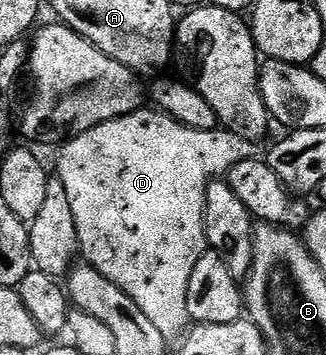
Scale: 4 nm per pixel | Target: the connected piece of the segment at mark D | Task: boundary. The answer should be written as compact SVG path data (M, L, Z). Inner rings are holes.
M139 107L135 113L129 113L123 117L112 119L108 123L100 123L88 131L84 131L79 137L71 137L57 150L58 153L58 173L57 180L64 183L64 191L68 191L68 204L72 207L72 216L76 219L76 235L78 236L78 247L81 256L89 264L94 265L102 275L108 278L120 291L148 315L148 320L159 329L160 335L167 339L178 339L187 332L191 324L188 315L188 279L192 279L192 271L196 263L208 252L208 242L206 239L206 189L210 182L215 180L219 175L225 175L236 163L244 159L255 156L255 142L242 138L236 133L230 133L229 130L219 127L212 131L196 131L192 127L184 127L176 119L172 119L167 113L159 111L157 108Z

